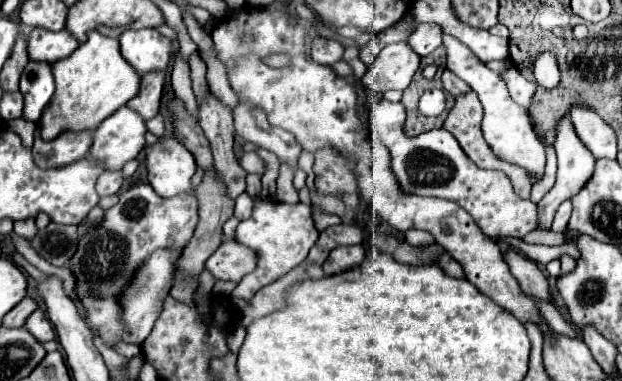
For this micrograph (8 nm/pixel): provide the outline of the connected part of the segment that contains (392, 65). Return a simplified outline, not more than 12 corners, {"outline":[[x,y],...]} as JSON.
{"outline":[[405,40],[385,46],[363,82],[405,90],[421,58]]}

